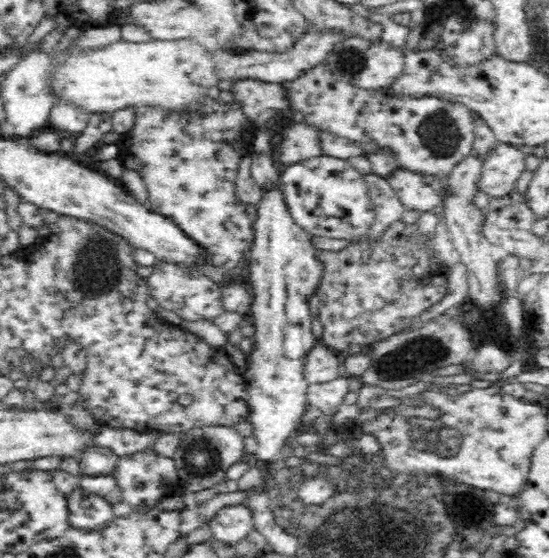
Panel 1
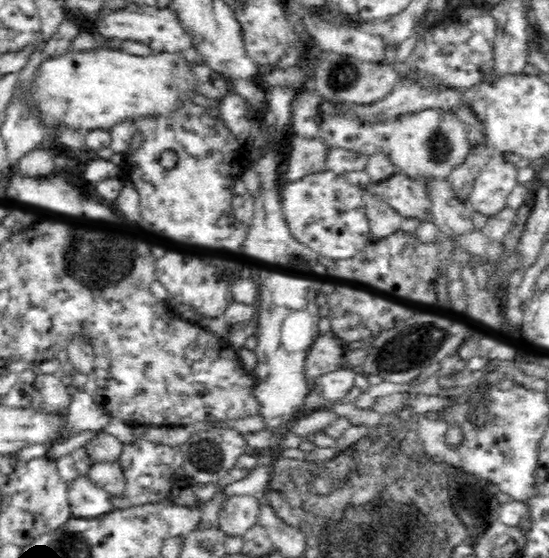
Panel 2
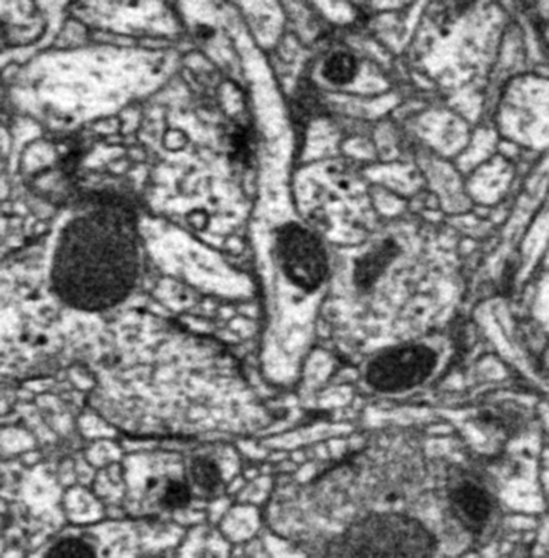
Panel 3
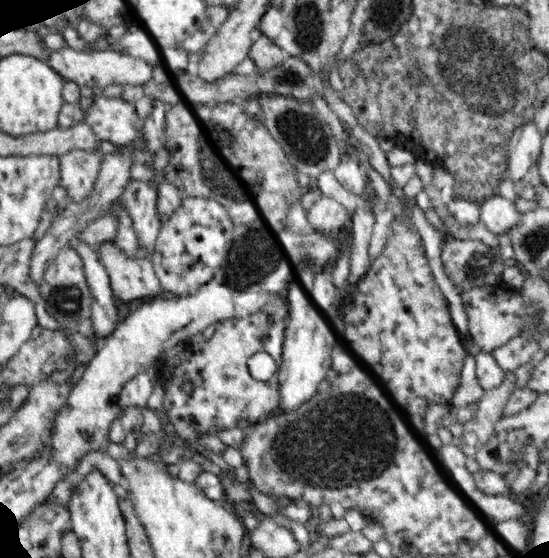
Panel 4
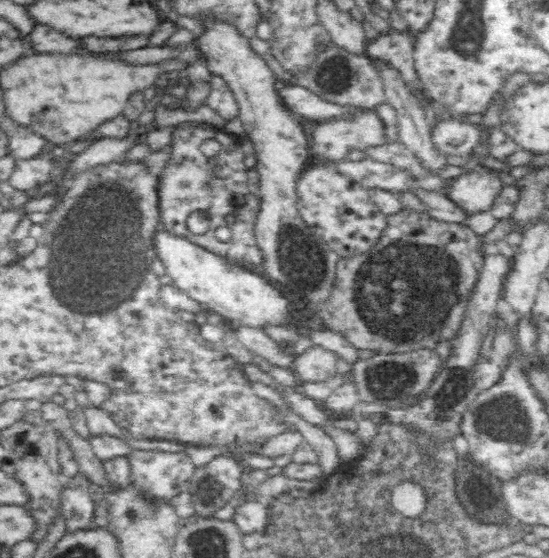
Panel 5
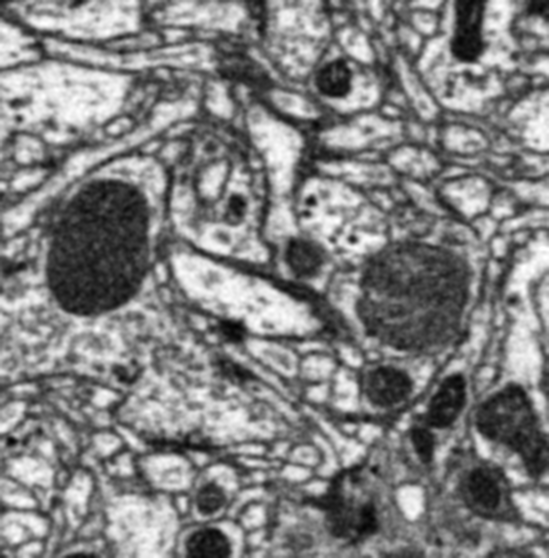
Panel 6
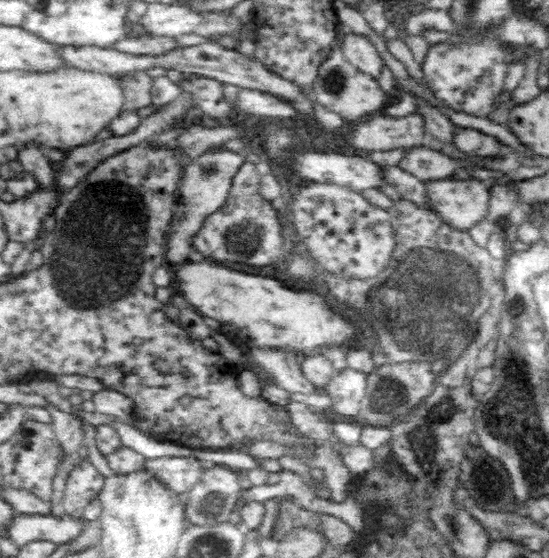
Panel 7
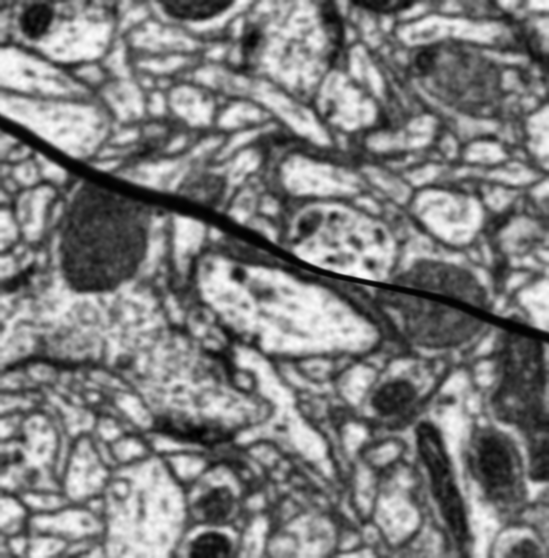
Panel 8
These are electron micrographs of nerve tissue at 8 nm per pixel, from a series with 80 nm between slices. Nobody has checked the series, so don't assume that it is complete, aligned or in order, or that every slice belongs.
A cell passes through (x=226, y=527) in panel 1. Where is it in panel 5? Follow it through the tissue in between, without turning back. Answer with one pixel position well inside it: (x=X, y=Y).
(x=251, y=517)

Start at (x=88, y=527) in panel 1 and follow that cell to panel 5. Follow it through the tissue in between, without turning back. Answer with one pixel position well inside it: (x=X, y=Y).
(x=78, y=508)

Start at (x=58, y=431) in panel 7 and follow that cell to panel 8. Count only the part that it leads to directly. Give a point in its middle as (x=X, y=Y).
(x=78, y=422)

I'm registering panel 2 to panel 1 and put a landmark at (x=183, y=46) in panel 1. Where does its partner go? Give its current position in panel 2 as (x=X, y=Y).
(x=180, y=58)

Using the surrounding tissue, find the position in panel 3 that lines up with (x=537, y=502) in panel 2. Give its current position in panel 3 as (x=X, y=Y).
(x=535, y=508)

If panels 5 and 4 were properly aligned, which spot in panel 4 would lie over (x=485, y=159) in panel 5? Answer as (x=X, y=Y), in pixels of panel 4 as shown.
(x=88, y=129)

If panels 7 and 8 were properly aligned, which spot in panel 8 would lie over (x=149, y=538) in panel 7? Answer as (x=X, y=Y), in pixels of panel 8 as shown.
(x=151, y=532)

